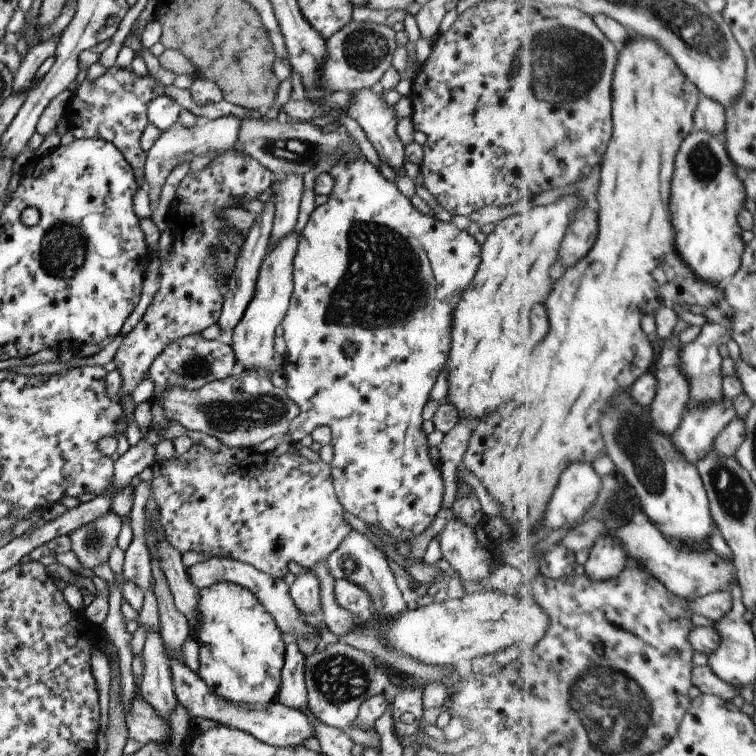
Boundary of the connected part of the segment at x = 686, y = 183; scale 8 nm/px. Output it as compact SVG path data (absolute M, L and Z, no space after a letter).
M695 129L693 136L685 140L681 152L677 154L677 172L673 178L671 196L671 224L675 228L675 248L683 262L693 270L693 274L713 286L723 286L725 280L732 279L740 271L748 246L743 240L743 229L739 224L739 212L745 209L747 188L737 176L737 164L729 154L725 138L713 136L707 130Z

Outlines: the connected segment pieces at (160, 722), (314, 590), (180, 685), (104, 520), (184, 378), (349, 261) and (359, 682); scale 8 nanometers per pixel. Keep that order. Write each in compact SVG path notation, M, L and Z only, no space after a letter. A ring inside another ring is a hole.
M135 690L129 714L125 717L127 739L135 740L143 746L147 742L165 742L172 733L172 729L152 706L140 695L140 690Z
M306 569L303 574L295 575L288 592L295 608L301 614L313 615L321 610L318 586L318 578L313 571Z
M169 657L169 672L176 702L181 708L185 708L189 719L207 718L217 725L245 731L261 742L279 747L303 745L307 738L313 737L313 724L298 709L283 706L277 700L269 704L231 704L215 696L196 671L191 671L183 661L179 662L172 657Z
M113 512L93 518L93 522L69 534L70 550L84 568L93 570L106 562L110 550L116 546L121 528L121 518Z
M201 333L182 336L173 342L169 342L161 354L153 360L149 370L145 372L144 378L149 378L153 382L153 392L150 399L159 398L163 390L169 386L179 386L179 388L197 389L213 380L223 380L232 375L237 370L235 356L230 345L223 344L217 339L205 340L201 338Z
M361 153L357 156L343 158L341 162L333 164L327 170L327 174L333 178L333 186L327 195L326 202L314 207L300 232L293 257L291 298L285 316L280 322L282 339L286 346L283 361L287 366L281 367L286 380L284 391L289 400L298 408L297 416L294 416L293 420L289 422L287 435L291 438L291 443L299 443L299 440L310 435L314 428L322 426L329 428L331 433L329 444L332 446L330 473L339 504L367 527L375 526L375 528L391 534L398 541L409 543L433 522L433 518L441 506L443 481L439 470L435 468L434 462L431 461L427 453L428 442L421 429L423 421L421 408L425 406L425 402L429 398L429 390L447 360L451 342L453 310L459 302L461 292L469 286L469 282L475 274L480 260L480 244L457 221L441 222L415 210L410 200L397 190L395 184L385 179L377 167L371 165ZM347 342L355 346L355 352L351 356L343 354L343 346Z
M337 641L304 658L306 708L323 724L345 731L355 720L359 705L373 695L382 694L389 684L384 664L359 649Z

